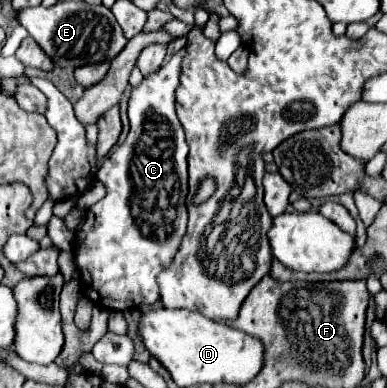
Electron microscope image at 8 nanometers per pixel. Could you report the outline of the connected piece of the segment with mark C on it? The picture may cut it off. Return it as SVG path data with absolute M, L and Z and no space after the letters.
M186 46L172 56L172 62L164 64L156 74L150 74L138 88L132 90L128 100L130 132L126 136L126 142L118 150L114 150L108 160L102 162L96 174L96 178L106 186L106 196L92 208L88 208L86 220L80 226L82 230L78 230L76 234L74 258L78 268L82 270L82 290L92 302L104 306L106 310L152 306L160 298L156 276L172 264L182 236L186 234L188 212L184 202L188 194L188 144L174 106L174 92L180 84L184 56Z

